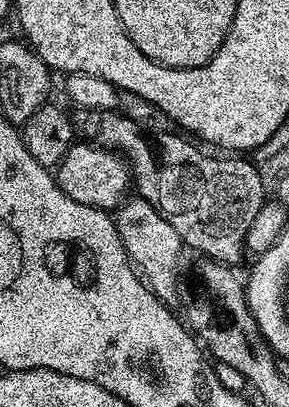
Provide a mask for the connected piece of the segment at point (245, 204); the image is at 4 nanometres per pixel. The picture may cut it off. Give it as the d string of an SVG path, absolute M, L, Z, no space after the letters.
M78 107L70 118L73 128L84 134L81 136L96 137L92 135L100 131L99 146L124 156L135 190L140 190L139 198L150 201L174 225L174 233L178 233L185 248L193 247L201 251L201 256L225 265L236 265L246 255L244 238L250 221L258 217L258 209L266 202L261 168L255 162L247 163L244 157L207 155L195 147L191 138L175 130L154 133L130 121L119 110L99 112Z

